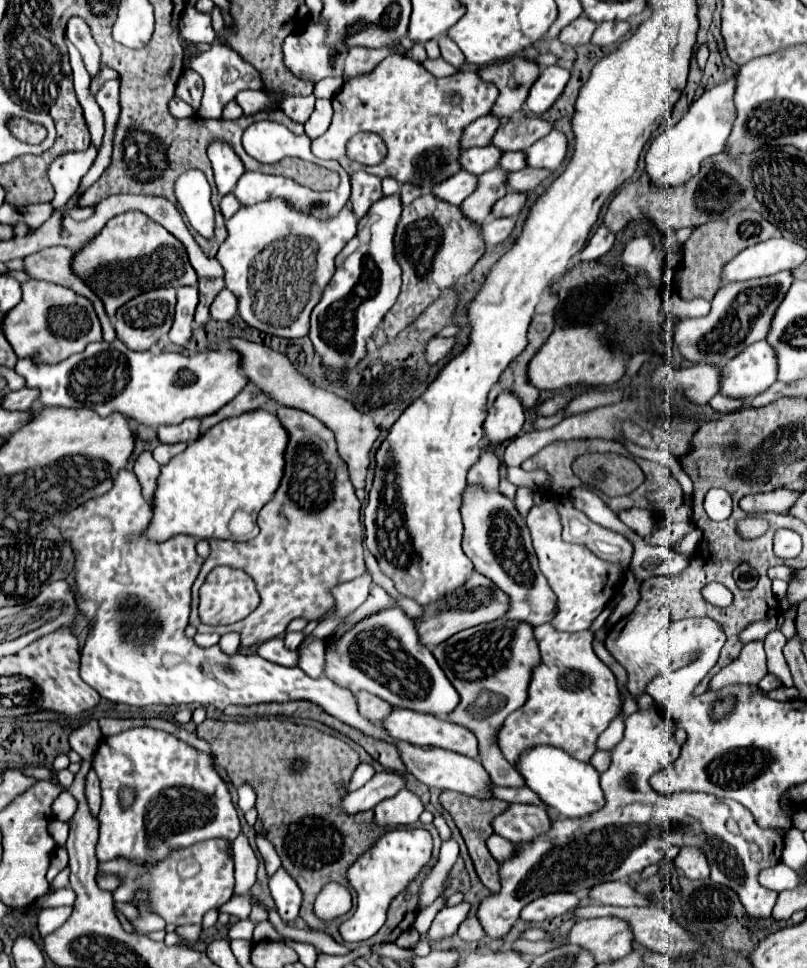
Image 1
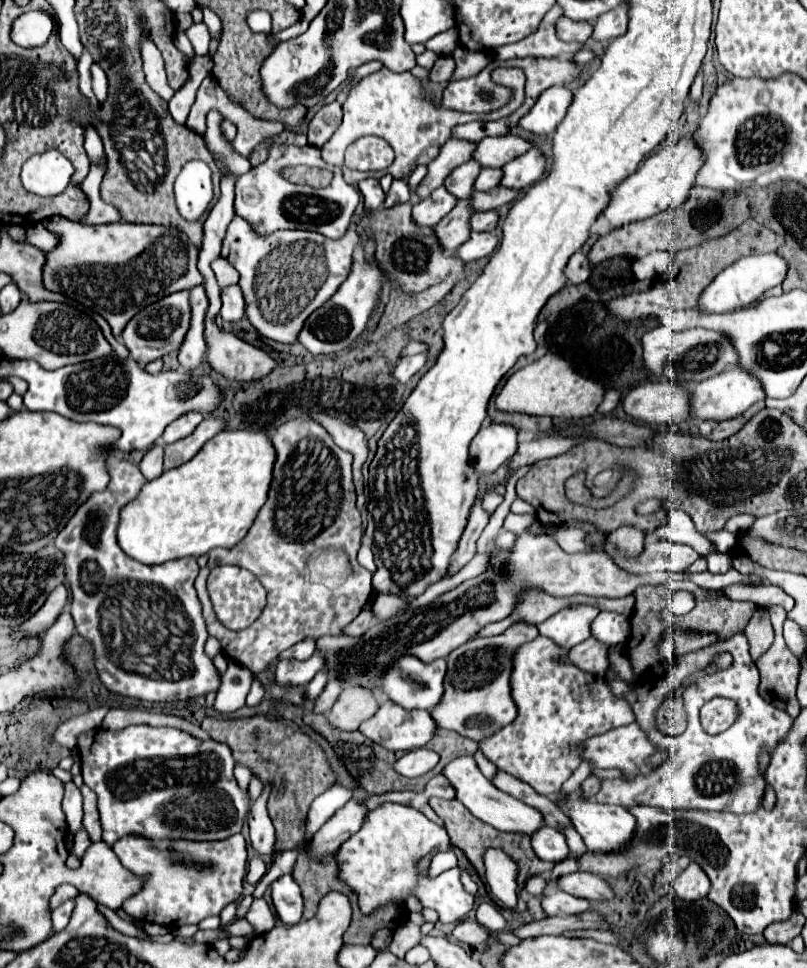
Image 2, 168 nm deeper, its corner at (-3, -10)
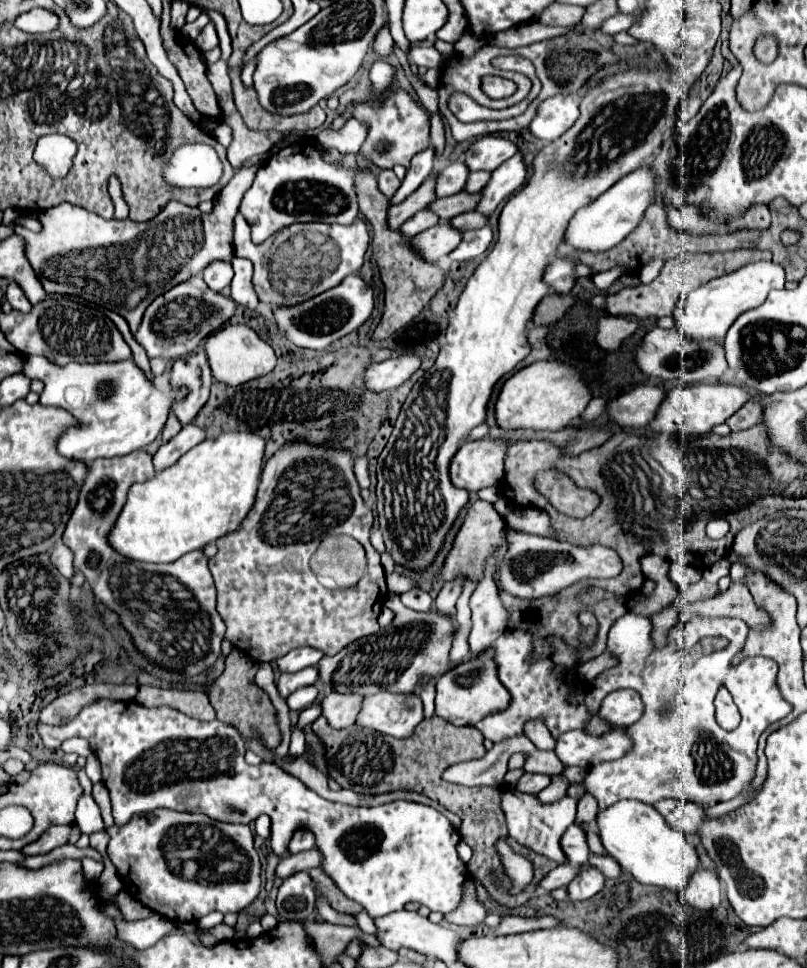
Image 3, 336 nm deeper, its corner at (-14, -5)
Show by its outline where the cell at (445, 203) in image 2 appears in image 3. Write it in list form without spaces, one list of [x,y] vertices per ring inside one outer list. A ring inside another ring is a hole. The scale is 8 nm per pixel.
[[[420,210],[418,214],[414,214],[412,218],[408,218],[404,224],[402,224],[402,234],[404,236],[408,236],[408,238],[412,238],[412,236],[416,236],[418,232],[422,232],[422,230],[428,230],[428,228],[432,228],[432,226],[436,226],[438,224],[438,216],[434,214],[434,212],[430,212],[430,210]]]

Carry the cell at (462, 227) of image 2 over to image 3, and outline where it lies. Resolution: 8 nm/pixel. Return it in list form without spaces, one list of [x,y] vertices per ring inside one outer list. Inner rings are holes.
[[[440,222],[434,228],[424,230],[422,234],[416,234],[410,240],[410,246],[416,250],[416,254],[420,254],[422,260],[436,262],[438,258],[450,254],[450,250],[454,250],[454,246],[458,246],[460,240],[462,240],[462,234],[458,230],[454,230],[446,222]]]

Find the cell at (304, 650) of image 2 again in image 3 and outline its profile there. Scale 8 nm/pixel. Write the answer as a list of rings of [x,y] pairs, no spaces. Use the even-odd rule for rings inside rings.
[[[294,648],[284,658],[278,658],[276,664],[280,672],[298,672],[308,666],[316,666],[322,656],[324,654],[316,648]]]

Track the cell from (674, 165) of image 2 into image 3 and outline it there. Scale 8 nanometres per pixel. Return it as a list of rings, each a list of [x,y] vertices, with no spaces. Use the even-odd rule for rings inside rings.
[[[638,168],[626,178],[620,178],[610,190],[606,190],[606,194],[600,194],[596,202],[590,202],[590,206],[584,206],[574,214],[566,228],[564,244],[578,252],[606,252],[638,226],[650,202],[654,202],[654,174],[650,168]]]

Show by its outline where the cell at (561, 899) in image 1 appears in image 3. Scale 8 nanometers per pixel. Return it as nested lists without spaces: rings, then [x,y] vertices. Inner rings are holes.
[[[592,864],[578,866],[578,870],[578,878],[574,878],[574,882],[570,882],[568,886],[568,896],[570,900],[588,900],[604,888],[606,878]]]

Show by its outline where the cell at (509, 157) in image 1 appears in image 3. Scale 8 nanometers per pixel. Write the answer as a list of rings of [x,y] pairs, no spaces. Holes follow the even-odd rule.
[[[470,172],[466,186],[458,194],[478,194],[486,186],[488,178],[490,178],[490,172]]]

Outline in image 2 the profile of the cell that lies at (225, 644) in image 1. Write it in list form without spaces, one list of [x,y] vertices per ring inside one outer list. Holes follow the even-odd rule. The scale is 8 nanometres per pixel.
[[[229,663],[227,671],[223,673],[223,683],[221,683],[221,691],[215,697],[213,709],[217,713],[233,713],[241,707],[245,707],[245,697],[251,689],[253,683],[253,673],[243,667],[241,663]]]

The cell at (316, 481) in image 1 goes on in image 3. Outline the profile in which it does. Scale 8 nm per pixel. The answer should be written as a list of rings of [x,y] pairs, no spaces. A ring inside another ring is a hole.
[[[290,442],[290,446],[282,446],[282,450],[278,450],[264,466],[262,482],[250,514],[246,514],[242,526],[234,530],[234,534],[218,538],[218,552],[214,558],[210,558],[210,572],[218,592],[216,610],[226,624],[224,638],[252,660],[272,662],[274,658],[280,658],[300,646],[312,646],[322,650],[324,656],[334,656],[354,640],[378,632],[376,618],[388,598],[388,590],[380,554],[370,544],[372,522],[374,516],[360,496],[350,452],[310,446],[306,442]],[[338,534],[356,538],[368,556],[366,580],[360,580],[350,588],[334,588],[330,578],[316,578],[316,574],[310,570],[310,558],[318,544],[326,536]]]

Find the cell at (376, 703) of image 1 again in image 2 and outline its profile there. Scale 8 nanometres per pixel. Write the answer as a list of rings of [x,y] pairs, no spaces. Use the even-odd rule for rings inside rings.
[[[345,687],[331,707],[329,721],[333,727],[343,731],[359,729],[359,723],[367,721],[379,709],[377,697],[365,687]]]

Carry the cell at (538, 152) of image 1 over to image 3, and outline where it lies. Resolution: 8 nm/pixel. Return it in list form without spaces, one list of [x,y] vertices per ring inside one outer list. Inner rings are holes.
[[[516,154],[502,166],[498,166],[498,170],[492,172],[490,182],[486,182],[486,186],[480,192],[476,212],[490,216],[496,210],[496,206],[510,194],[514,194],[524,182],[526,182],[526,166],[522,162],[522,156]]]

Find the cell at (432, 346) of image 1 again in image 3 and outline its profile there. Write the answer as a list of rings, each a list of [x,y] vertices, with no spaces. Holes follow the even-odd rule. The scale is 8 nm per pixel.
[[[398,356],[398,358],[384,360],[380,364],[370,364],[368,370],[364,370],[364,384],[368,390],[374,392],[394,390],[402,382],[406,382],[418,366],[420,360],[414,356]]]

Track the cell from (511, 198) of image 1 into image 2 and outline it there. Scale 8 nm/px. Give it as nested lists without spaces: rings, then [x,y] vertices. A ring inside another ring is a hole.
[[[483,211],[483,213],[475,213],[471,217],[471,229],[473,231],[495,231],[497,223],[499,223],[497,211]]]

